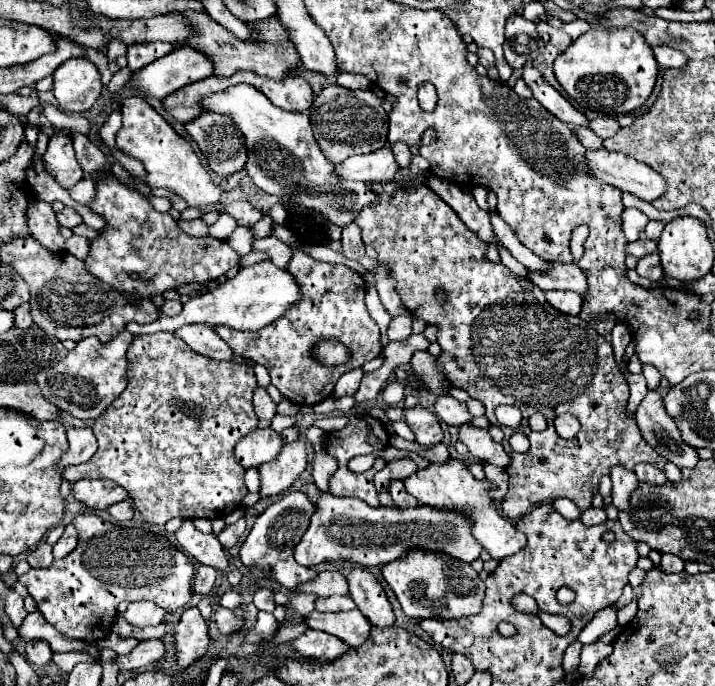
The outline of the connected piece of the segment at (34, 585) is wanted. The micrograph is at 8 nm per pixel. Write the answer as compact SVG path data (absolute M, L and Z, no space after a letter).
M78 515L72 525L78 531L76 549L60 561L54 561L48 569L30 569L18 581L28 589L32 599L36 601L38 611L44 619L54 625L62 635L80 639L86 643L96 643L108 633L112 633L112 625L116 619L116 607L122 601L152 601L166 611L178 611L192 599L190 581L194 577L192 559L178 551L166 537L144 531L144 529L128 529L108 523L96 515Z

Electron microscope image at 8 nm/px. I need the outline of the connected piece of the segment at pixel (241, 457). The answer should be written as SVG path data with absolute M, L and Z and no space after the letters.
M254 429L250 435L242 437L242 441L236 445L234 455L236 461L240 465L248 467L260 467L266 461L272 461L280 449L282 449L284 441L282 437L274 431L274 429Z

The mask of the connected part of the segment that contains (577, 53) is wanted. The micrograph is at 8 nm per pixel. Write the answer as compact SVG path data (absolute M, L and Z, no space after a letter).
M594 27L580 35L554 61L554 75L562 89L582 109L606 115L624 115L638 109L654 89L658 63L650 45L634 29L602 29Z

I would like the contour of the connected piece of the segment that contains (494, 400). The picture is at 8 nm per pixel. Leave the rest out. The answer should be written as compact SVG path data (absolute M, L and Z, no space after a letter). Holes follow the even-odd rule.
M386 183L386 185L372 185L372 189L376 191L380 205L364 207L364 211L356 217L354 223L362 229L362 241L364 241L364 245L374 247L376 253L378 253L378 259L380 259L384 265L388 265L390 275L392 275L392 279L396 281L396 291L398 291L400 297L402 297L402 305L410 311L410 315L422 319L426 325L436 325L436 327L438 327L438 339L436 339L436 341L438 341L438 345L442 347L442 353L436 357L436 365L440 365L440 373L444 373L444 377L446 377L454 387L460 387L460 389L464 389L470 397L480 399L480 401L484 403L484 407L486 407L486 417L490 419L492 425L498 425L498 421L496 421L496 417L494 417L494 407L496 407L496 405L502 405L502 403L510 403L510 405L518 407L518 409L522 411L524 421L526 421L530 415L538 413L538 411L540 411L540 413L546 417L546 421L548 421L548 429L542 431L542 433L530 431L528 423L522 423L522 425L516 427L516 429L522 429L522 431L528 435L528 439L530 439L530 451L526 451L526 453L516 453L516 451L510 449L508 439L510 439L510 435L516 433L516 429L512 429L512 427L502 427L502 431L504 431L504 441L502 441L502 445L504 445L506 453L512 457L512 463L510 463L510 467L506 469L506 473L508 473L508 493L506 493L506 497L504 497L504 501L502 501L502 513L504 513L504 517L508 517L508 519L518 519L518 517L522 517L524 513L528 513L530 507L536 507L536 505L542 505L542 503L552 503L552 501L556 501L558 497L568 497L568 499L572 499L572 501L584 511L584 509L590 507L592 495L598 491L600 477L602 477L602 475L608 475L612 465L624 465L624 467L628 467L628 469L634 469L636 463L642 463L642 461L644 461L644 463L652 463L652 465L664 469L664 461L666 461L666 459L660 457L660 455L644 441L644 437L640 437L638 425L636 425L634 419L628 417L628 413L626 413L628 385L626 385L626 381L624 381L624 377L622 377L622 373L620 373L620 369L618 369L618 365L616 365L616 361L614 361L614 353L612 353L610 343L608 343L590 323L582 321L580 317L570 317L570 315L564 315L564 313L552 309L552 305L548 305L548 301L544 301L544 293L542 293L536 285L532 285L526 277L516 277L516 275L510 273L510 269L508 269L506 265L494 263L494 261L486 259L486 249L488 249L488 245L482 243L482 241L476 237L476 233L472 233L472 231L460 221L460 217L456 217L454 209L448 207L448 205L444 205L444 201L440 201L440 197L438 197L436 193L432 193L432 191L428 189L426 183L418 183L418 185L410 187L410 189L398 189L396 183ZM438 287L442 287L442 289L446 291L446 295L448 295L448 299L446 299L444 303L438 303L436 297L434 297L434 293L436 293ZM560 413L572 413L572 415L580 421L582 429L578 431L578 435L576 435L574 439L562 439L562 437L558 437L558 433L556 433L556 429L554 429L554 419L556 419Z

